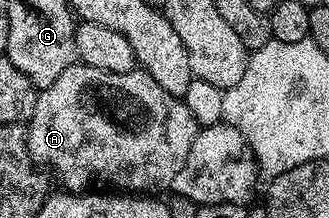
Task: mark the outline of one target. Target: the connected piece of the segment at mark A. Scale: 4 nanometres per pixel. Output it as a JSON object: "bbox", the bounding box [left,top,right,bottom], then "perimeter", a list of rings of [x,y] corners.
{"bbox":[26,63,201,195],"perimeter":[[[82,63],[70,65],[65,71],[61,71],[61,75],[57,75],[57,79],[45,90],[39,93],[39,98],[35,104],[33,115],[26,122],[27,130],[27,146],[29,147],[29,155],[34,159],[35,164],[40,167],[46,167],[60,181],[62,188],[67,191],[87,191],[100,181],[100,186],[111,187],[107,185],[116,185],[116,190],[130,191],[135,195],[159,195],[162,189],[170,190],[175,183],[177,171],[181,171],[181,167],[185,163],[185,159],[189,155],[189,147],[193,147],[193,139],[199,134],[201,126],[195,121],[189,107],[186,106],[184,98],[169,95],[169,91],[165,91],[165,87],[161,87],[161,83],[157,83],[157,79],[150,77],[148,73],[142,71],[132,71],[129,73],[110,73],[108,69],[94,69]]]}

